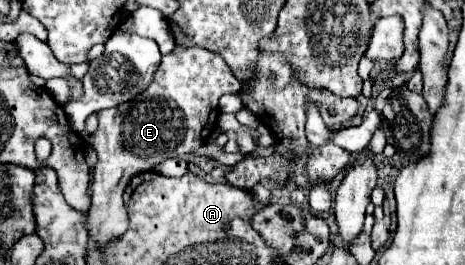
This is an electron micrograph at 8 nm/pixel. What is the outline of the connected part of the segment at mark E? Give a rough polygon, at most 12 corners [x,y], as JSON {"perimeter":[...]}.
{"perimeter":[[175,46],[131,102],[99,110],[89,234],[127,230],[123,190],[201,148],[241,82]]}

